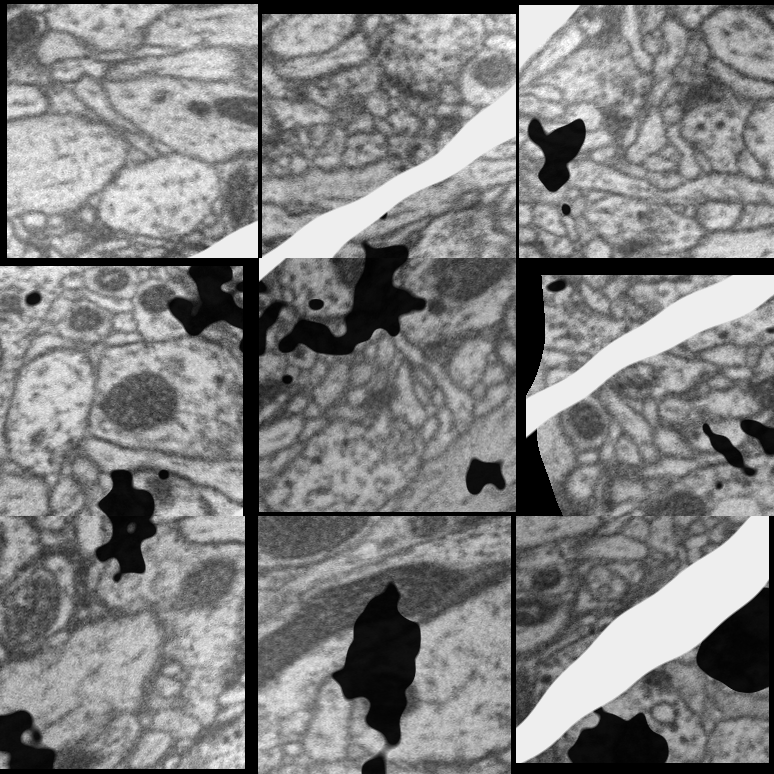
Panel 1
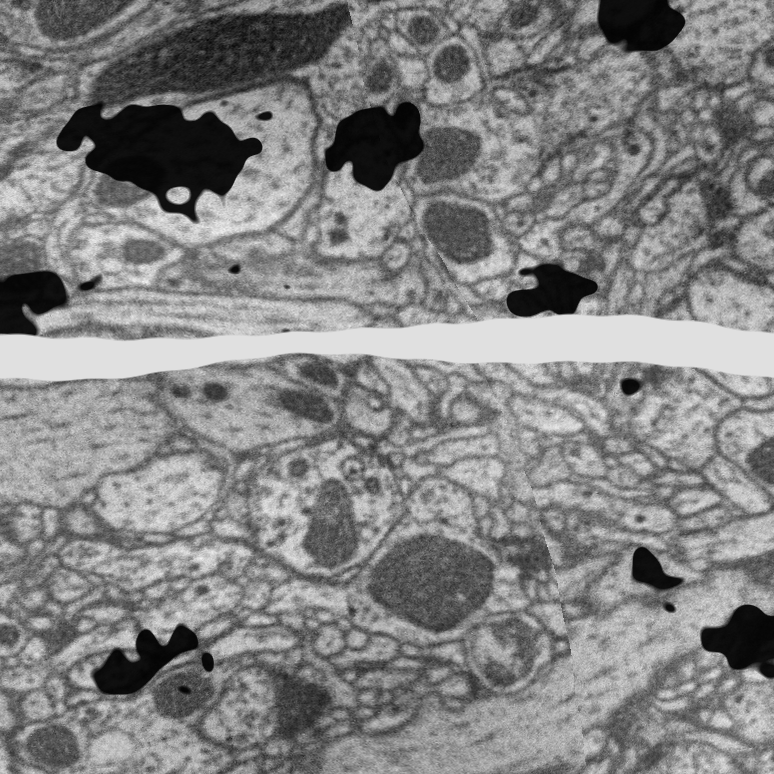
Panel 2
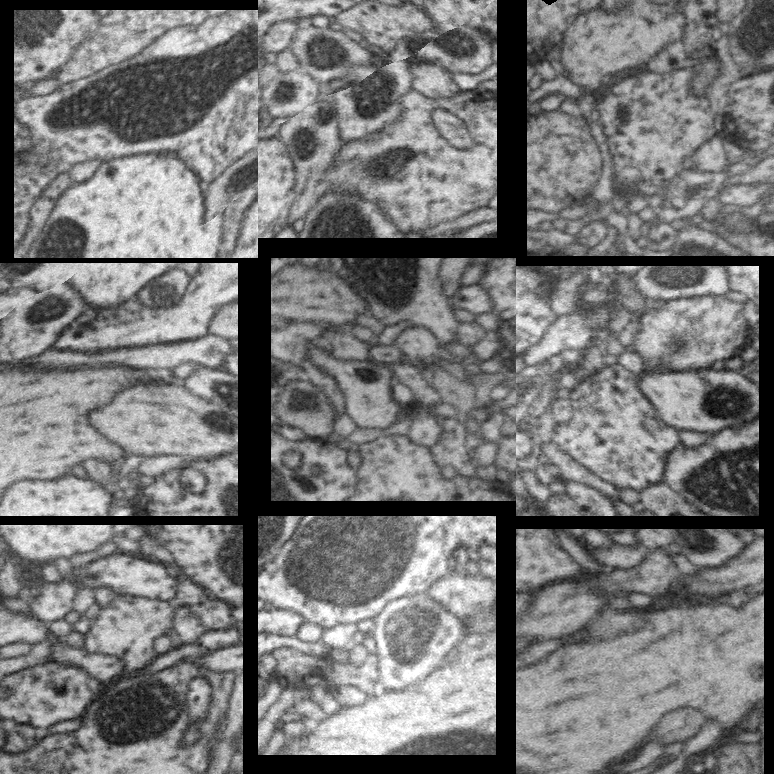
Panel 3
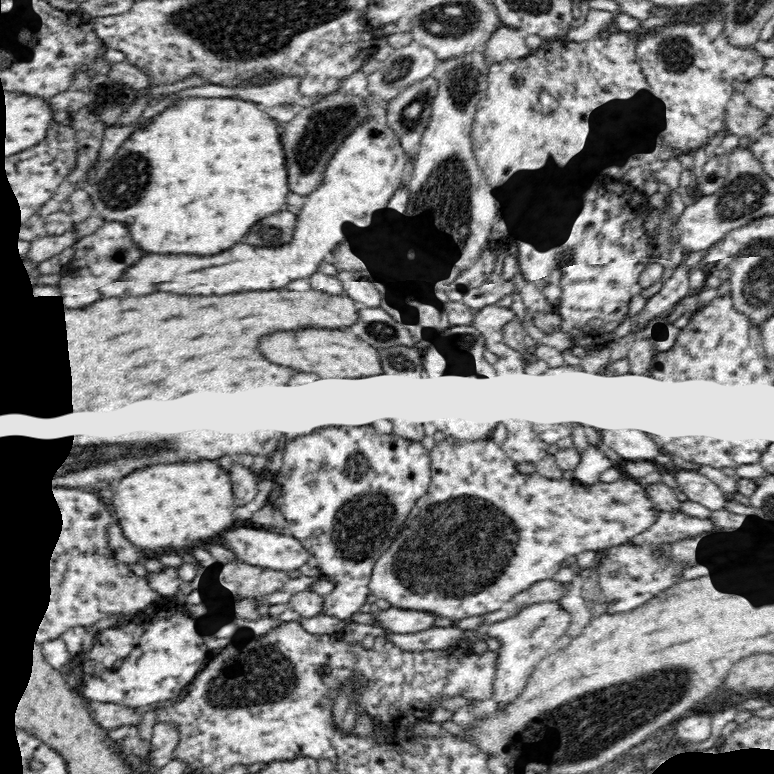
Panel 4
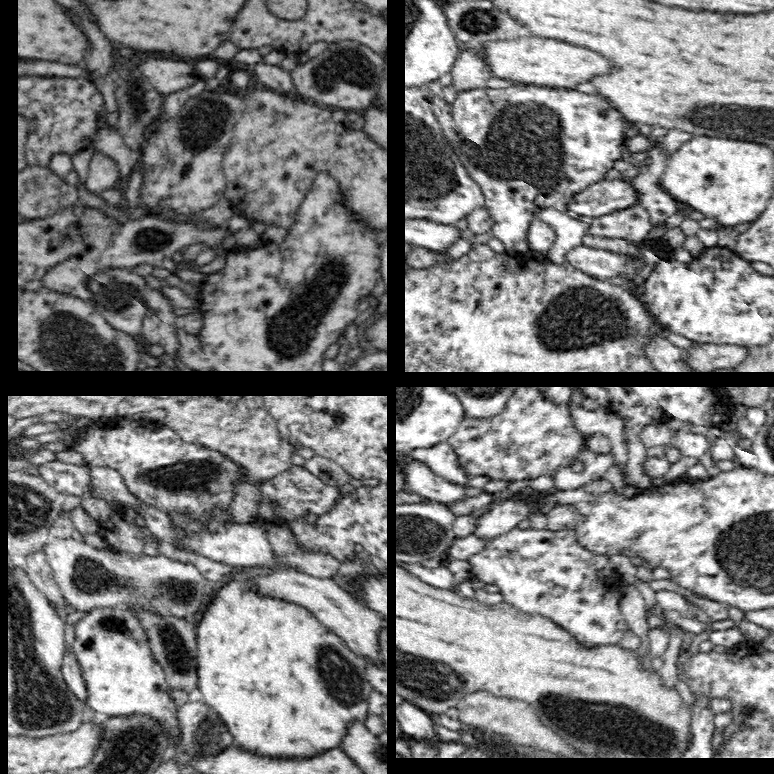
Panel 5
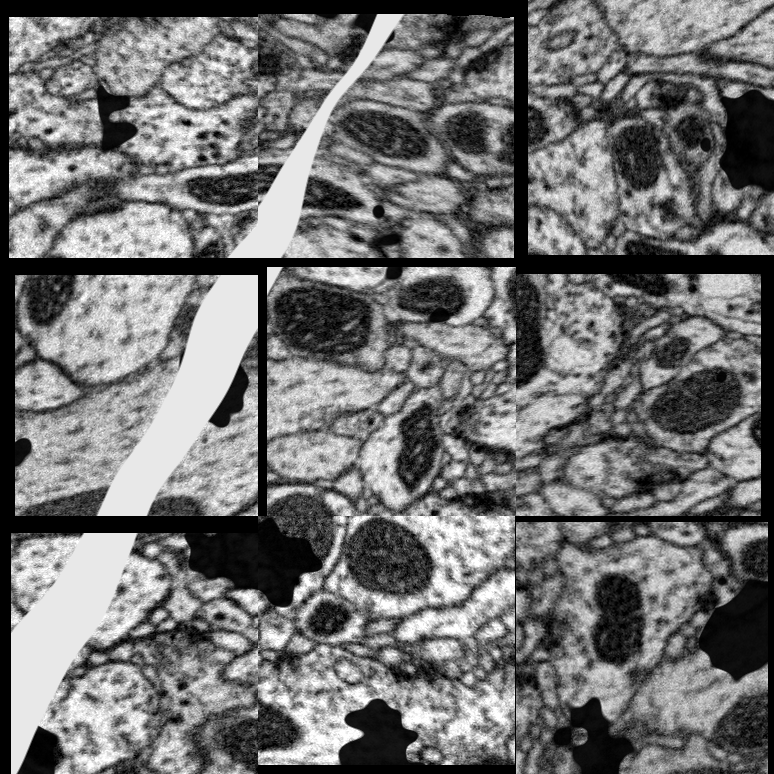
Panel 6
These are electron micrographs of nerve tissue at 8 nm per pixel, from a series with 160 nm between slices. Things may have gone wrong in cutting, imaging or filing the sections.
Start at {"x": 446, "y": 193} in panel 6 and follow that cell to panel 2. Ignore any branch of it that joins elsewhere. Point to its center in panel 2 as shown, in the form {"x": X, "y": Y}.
{"x": 503, "y": 53}

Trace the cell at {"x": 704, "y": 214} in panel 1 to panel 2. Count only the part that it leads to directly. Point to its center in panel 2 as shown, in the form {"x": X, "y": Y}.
{"x": 687, "y": 503}

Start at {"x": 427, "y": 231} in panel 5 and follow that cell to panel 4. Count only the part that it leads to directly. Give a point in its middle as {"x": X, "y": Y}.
{"x": 399, "y": 622}

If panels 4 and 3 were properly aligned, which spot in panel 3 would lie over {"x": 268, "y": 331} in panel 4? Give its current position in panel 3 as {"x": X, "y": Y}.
{"x": 128, "y": 402}

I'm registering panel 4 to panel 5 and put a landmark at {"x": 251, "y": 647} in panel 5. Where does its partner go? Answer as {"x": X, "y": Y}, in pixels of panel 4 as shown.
{"x": 215, "y": 163}

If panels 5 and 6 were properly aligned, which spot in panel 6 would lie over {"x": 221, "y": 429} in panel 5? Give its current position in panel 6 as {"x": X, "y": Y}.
{"x": 162, "y": 41}

